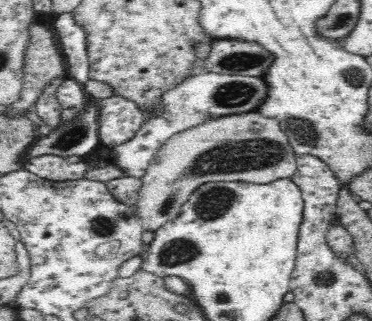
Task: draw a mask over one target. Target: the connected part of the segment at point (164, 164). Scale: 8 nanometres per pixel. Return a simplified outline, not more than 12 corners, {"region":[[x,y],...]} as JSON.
{"region":[[274,117],[212,118],[170,137],[141,177],[156,231],[206,182],[291,178]]}

